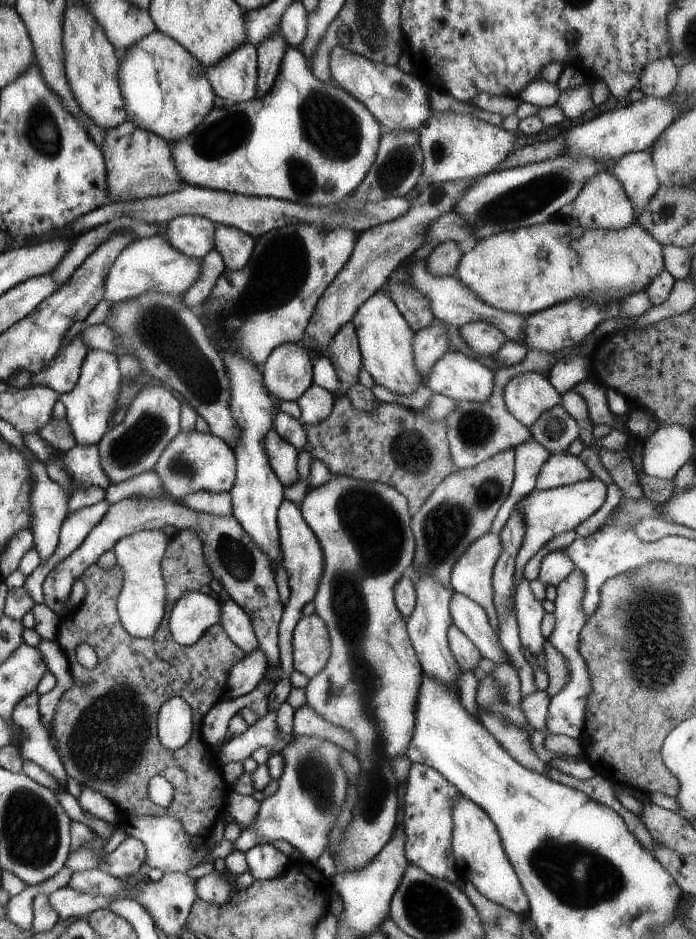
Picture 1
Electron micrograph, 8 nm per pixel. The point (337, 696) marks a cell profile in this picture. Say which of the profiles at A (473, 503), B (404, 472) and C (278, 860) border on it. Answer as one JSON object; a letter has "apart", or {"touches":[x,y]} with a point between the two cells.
{"A":{"touches":[413,543]},"B":{"touches":[374,481]},"C":"apart"}

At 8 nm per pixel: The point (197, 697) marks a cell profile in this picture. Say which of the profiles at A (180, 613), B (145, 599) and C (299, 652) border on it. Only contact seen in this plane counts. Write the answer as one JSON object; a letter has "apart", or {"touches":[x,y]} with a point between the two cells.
{"A":{"touches":[168,618]},"B":{"touches":[164,598]},"C":"apart"}

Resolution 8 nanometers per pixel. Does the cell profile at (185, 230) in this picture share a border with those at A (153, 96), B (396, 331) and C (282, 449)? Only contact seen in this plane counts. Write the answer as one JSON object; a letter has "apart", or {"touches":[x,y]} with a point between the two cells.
{"A":"apart","B":"apart","C":"apart"}

